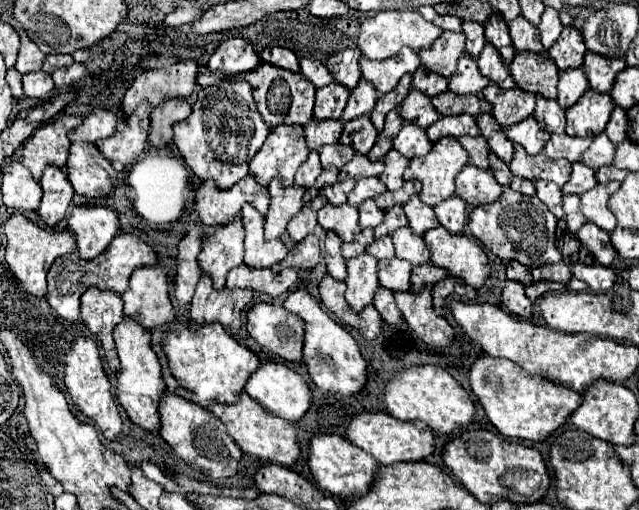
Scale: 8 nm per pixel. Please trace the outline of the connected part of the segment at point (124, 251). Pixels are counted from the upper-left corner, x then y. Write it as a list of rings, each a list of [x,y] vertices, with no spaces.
[[[121,232],[113,238],[109,248],[93,260],[83,260],[83,258],[79,258],[77,252],[57,258],[47,274],[47,282],[49,282],[47,300],[59,316],[63,316],[65,320],[71,320],[71,322],[79,322],[79,298],[89,286],[97,286],[101,290],[113,290],[113,292],[123,294],[127,290],[131,272],[139,266],[149,266],[155,262],[157,262],[157,254],[153,252],[153,248],[147,242],[139,240],[133,234]]]

